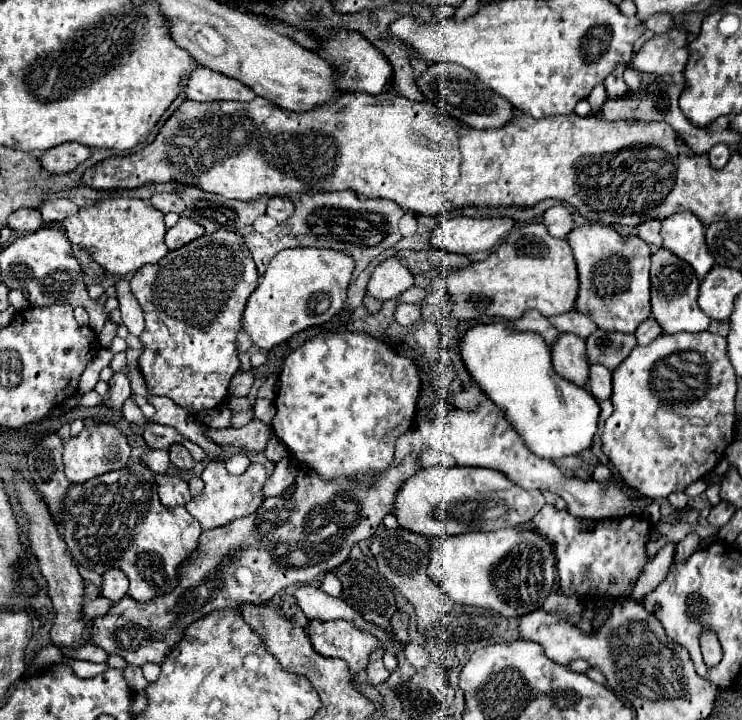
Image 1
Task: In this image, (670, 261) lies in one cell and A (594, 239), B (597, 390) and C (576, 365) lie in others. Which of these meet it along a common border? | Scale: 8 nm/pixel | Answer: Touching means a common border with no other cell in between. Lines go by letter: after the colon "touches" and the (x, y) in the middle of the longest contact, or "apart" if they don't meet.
A: touches (650, 284)
B: apart
C: apart

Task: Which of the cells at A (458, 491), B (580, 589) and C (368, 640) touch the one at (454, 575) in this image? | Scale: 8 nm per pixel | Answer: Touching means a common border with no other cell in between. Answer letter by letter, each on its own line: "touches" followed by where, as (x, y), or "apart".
A: touches (479, 530)
B: touches (549, 544)
C: apart

